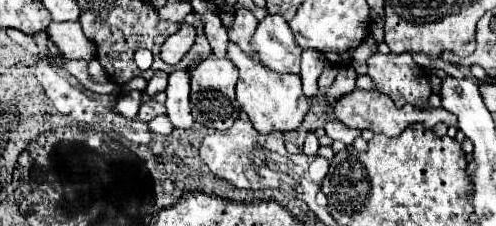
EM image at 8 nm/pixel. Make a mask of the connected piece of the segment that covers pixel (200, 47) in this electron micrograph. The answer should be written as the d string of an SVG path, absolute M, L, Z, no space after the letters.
M196 19L196 43L192 45L192 49L184 55L184 59L180 61L180 65L178 67L182 67L182 69L188 69L190 67L190 63L192 63L192 59L198 55L198 53L210 53L210 45L208 45L208 41L206 41L206 35L204 35L204 31L202 31L202 23Z

